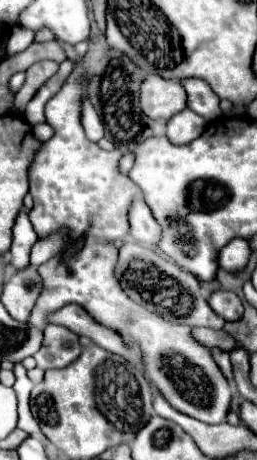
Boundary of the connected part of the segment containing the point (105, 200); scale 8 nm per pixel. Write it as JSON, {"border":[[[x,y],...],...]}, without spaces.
{"border":[[[76,66],[68,76],[62,90],[46,104],[46,122],[54,128],[54,136],[42,142],[36,152],[28,176],[30,194],[34,198],[34,208],[30,210],[30,220],[36,234],[42,238],[62,226],[70,228],[72,242],[88,232],[86,246],[68,262],[60,262],[60,256],[38,268],[44,290],[28,318],[30,328],[44,328],[48,316],[60,310],[64,304],[80,304],[96,322],[106,328],[120,332],[126,340],[134,340],[142,348],[144,376],[162,392],[162,396],[180,412],[206,422],[220,424],[226,422],[230,410],[230,388],[220,368],[210,356],[210,350],[200,346],[190,336],[190,326],[180,326],[166,322],[154,312],[148,312],[140,304],[132,302],[114,278],[114,264],[118,250],[110,244],[128,232],[128,206],[134,198],[140,198],[140,188],[118,172],[120,150],[100,150],[92,144],[80,126],[80,100],[84,96],[86,72]]]}

